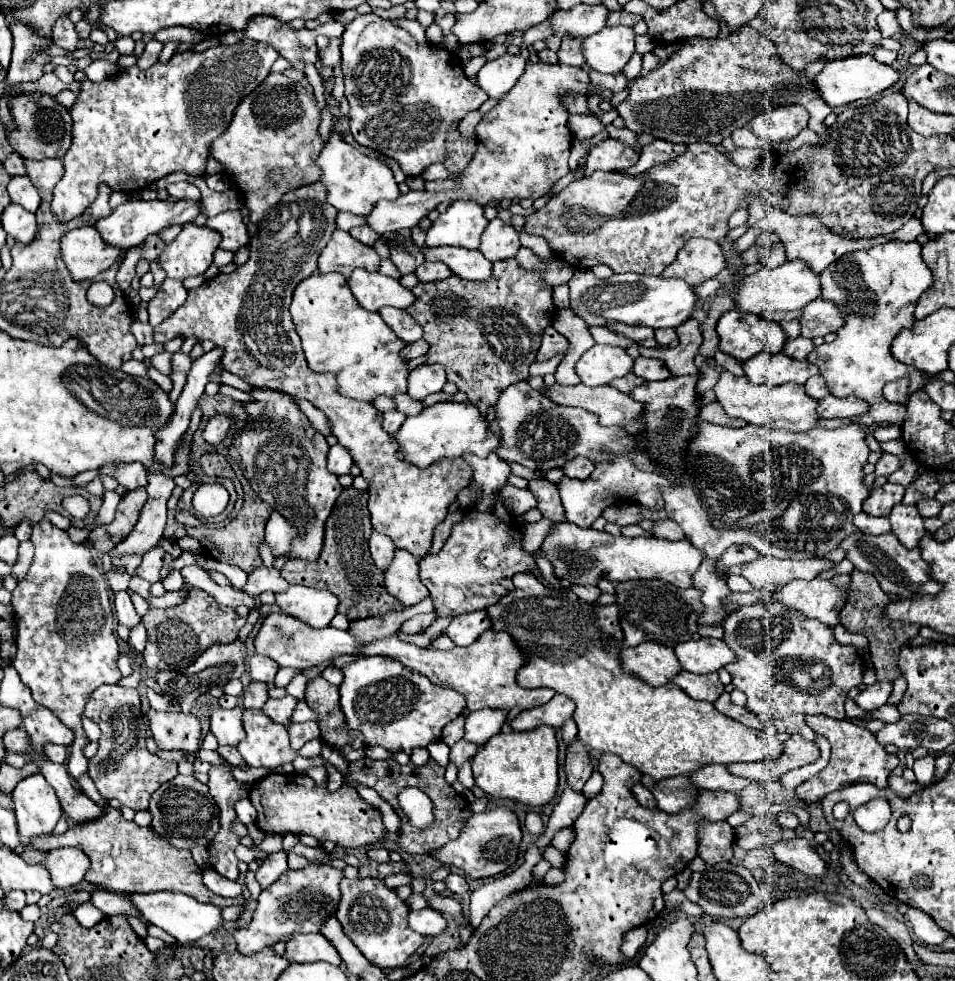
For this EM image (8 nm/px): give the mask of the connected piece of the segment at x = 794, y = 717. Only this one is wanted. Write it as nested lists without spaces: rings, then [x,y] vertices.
[[[777,602],[751,604],[735,610],[723,624],[723,640],[735,652],[735,662],[727,664],[727,672],[733,676],[735,688],[745,692],[747,708],[755,714],[765,714],[777,726],[779,732],[801,734],[807,740],[815,740],[815,732],[805,724],[807,714],[829,714],[833,718],[845,718],[845,700],[851,688],[863,682],[863,666],[853,646],[841,646],[833,638],[833,630],[819,620],[809,620]]]

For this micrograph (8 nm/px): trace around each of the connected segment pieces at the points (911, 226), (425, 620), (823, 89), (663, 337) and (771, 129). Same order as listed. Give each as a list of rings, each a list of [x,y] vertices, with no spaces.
[[[751,194],[749,200],[749,224],[751,226],[761,226],[765,232],[775,232],[779,234],[783,246],[785,246],[785,252],[787,252],[787,258],[789,260],[795,260],[795,258],[801,258],[805,260],[813,272],[823,272],[831,262],[835,262],[837,258],[841,258],[845,252],[855,252],[855,250],[861,250],[861,248],[871,248],[875,244],[883,244],[892,239],[898,239],[904,242],[915,241],[916,238],[924,233],[923,226],[920,219],[913,217],[907,222],[901,229],[889,235],[875,236],[875,238],[869,238],[869,240],[853,240],[849,238],[849,244],[843,236],[837,236],[833,234],[829,228],[825,228],[825,224],[821,224],[819,216],[817,214],[805,214],[805,216],[789,216],[787,212],[781,212],[781,210],[775,210],[773,206],[767,206],[761,196],[755,196]]]
[[[435,612],[431,614],[419,614],[411,620],[407,620],[403,626],[401,626],[401,632],[403,634],[421,634],[423,630],[429,628],[429,624],[435,620]]]
[[[853,56],[853,58],[843,58],[843,60],[833,60],[827,62],[825,68],[813,78],[813,86],[817,88],[819,96],[831,106],[831,108],[839,108],[843,104],[861,100],[861,98],[871,98],[875,94],[881,94],[883,90],[891,88],[897,80],[901,78],[899,70],[885,66],[881,62],[877,62],[873,56]]]
[[[657,328],[655,330],[655,338],[657,338],[657,342],[659,344],[671,344],[673,340],[677,340],[677,334],[675,334],[675,330],[673,328]]]
[[[799,104],[777,106],[769,112],[757,114],[749,122],[749,130],[767,142],[783,142],[797,136],[809,120],[809,112]]]

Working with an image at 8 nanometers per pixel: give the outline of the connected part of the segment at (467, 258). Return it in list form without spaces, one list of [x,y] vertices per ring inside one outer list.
[[[441,246],[441,248],[423,248],[425,260],[445,262],[451,272],[465,280],[487,280],[493,274],[493,262],[487,260],[479,250],[467,250],[457,246]]]

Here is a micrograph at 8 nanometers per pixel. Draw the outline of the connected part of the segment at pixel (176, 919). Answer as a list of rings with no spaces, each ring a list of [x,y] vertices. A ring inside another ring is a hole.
[[[153,892],[153,894],[131,894],[133,904],[141,910],[143,918],[165,932],[169,932],[173,938],[177,938],[181,944],[193,944],[203,936],[219,936],[223,934],[223,916],[221,908],[215,908],[215,904],[201,904],[191,896],[175,894],[175,892]]]

